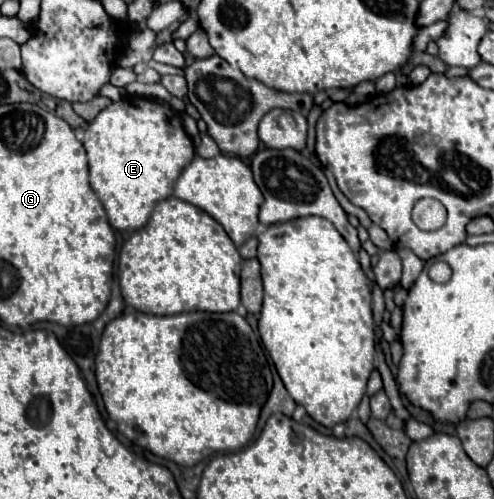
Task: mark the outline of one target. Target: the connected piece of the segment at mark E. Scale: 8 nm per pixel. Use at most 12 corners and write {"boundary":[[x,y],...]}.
{"boundary":[[121,98],[85,128],[115,230],[143,228],[195,156],[167,104]]}

